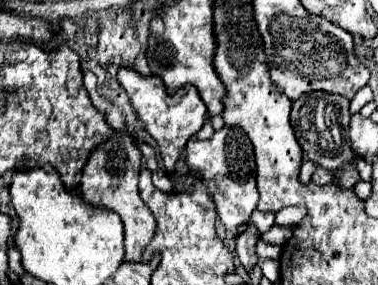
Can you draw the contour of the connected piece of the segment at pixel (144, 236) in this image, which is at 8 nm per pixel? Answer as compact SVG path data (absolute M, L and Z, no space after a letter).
M119 131L119 133L113 133L113 137L105 145L101 145L101 149L95 149L91 153L79 185L79 191L81 191L81 197L85 197L83 199L85 203L99 209L115 211L121 217L125 225L125 261L127 263L141 261L143 251L155 237L155 229L157 229L153 213L149 213L147 205L141 201L141 195L139 195L137 183L139 183L141 167L143 167L141 151L137 149L137 145L127 133Z

